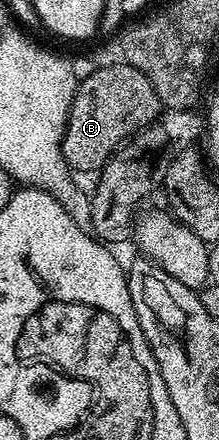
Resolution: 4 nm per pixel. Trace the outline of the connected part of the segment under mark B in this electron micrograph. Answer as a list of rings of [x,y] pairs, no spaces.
[[[126,61],[118,62],[108,67],[96,66],[89,77],[78,80],[63,137],[64,160],[72,172],[98,172],[136,131],[155,122],[161,114],[161,104],[153,85],[149,85],[149,77]]]

